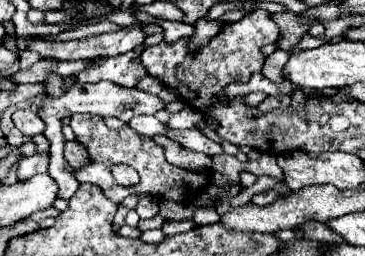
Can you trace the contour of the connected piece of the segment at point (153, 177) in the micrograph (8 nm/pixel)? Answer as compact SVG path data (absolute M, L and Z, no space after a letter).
M75 114L71 118L69 124L75 132L75 140L81 142L87 152L89 152L89 164L81 166L79 170L75 170L75 178L77 182L91 182L97 184L107 198L111 198L117 204L117 182L111 176L111 166L115 164L129 164L133 166L139 176L141 182L135 186L137 194L149 194L155 196L159 200L175 200L175 202L193 202L195 194L203 192L205 186L211 182L211 174L205 172L191 172L191 170L179 170L171 164L167 164L165 160L165 150L163 146L155 144L151 138L147 136L139 136L135 130L131 130L129 126L123 126L121 130L109 130L103 122L103 118L99 116L87 116L87 114Z

